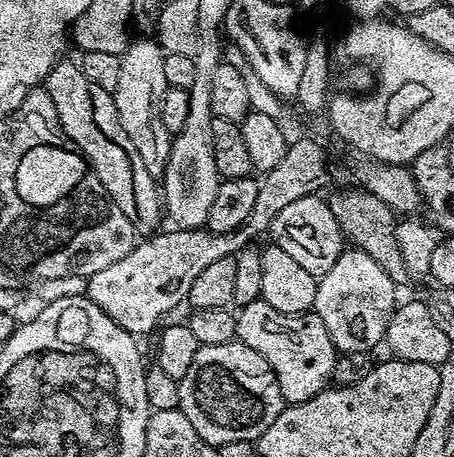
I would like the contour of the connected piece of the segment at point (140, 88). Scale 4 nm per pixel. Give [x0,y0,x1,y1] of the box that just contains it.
[112,39,173,174]

